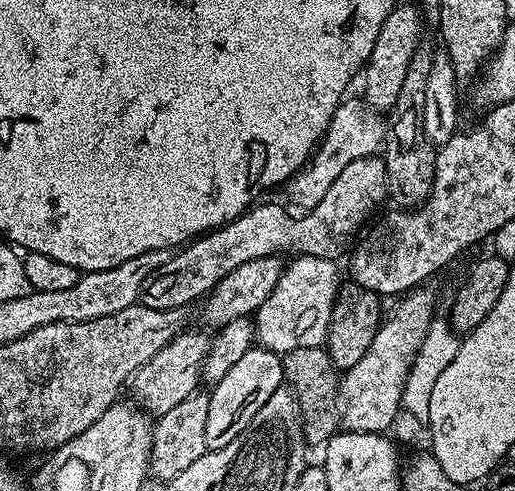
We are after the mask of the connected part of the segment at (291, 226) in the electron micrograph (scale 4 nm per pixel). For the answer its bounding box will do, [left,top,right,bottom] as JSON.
[140,157,388,310]

